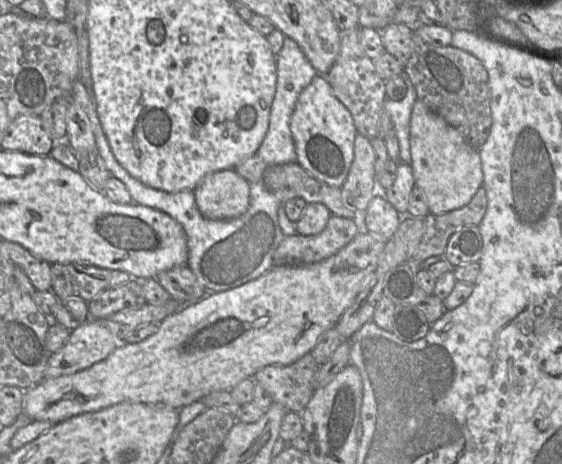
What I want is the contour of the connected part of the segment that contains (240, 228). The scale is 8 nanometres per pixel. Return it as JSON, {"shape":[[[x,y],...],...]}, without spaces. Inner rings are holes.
{"shape":[[[76,80],[72,99],[77,101],[87,113],[95,136],[100,156],[112,175],[127,187],[132,202],[160,210],[177,220],[184,228],[188,243],[187,266],[193,271],[207,292],[222,292],[256,279],[272,266],[272,257],[285,235],[278,223],[277,211],[283,205],[263,183],[249,183],[250,201],[247,211],[229,220],[210,220],[200,213],[194,191],[183,190],[176,193],[154,189],[132,177],[116,160],[108,139],[103,131],[95,95],[89,95],[80,80]]]}

